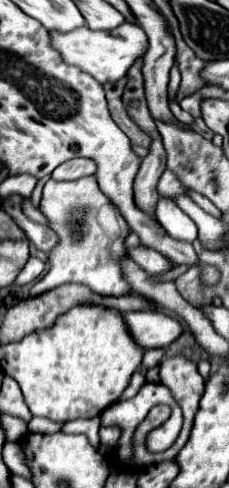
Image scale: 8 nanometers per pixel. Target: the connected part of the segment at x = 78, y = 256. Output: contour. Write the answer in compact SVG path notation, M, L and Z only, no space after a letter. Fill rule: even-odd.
M83 177L83 179L75 179L75 181L55 181L49 179L43 187L43 199L41 199L41 213L49 219L51 229L59 235L59 245L49 253L49 269L47 273L31 287L31 297L39 297L43 293L47 293L49 289L61 287L65 283L79 283L79 285L87 285L89 289L93 289L99 295L127 295L129 293L129 285L125 283L125 279L121 277L121 269L119 269L119 257L125 255L125 247L123 241L127 237L127 233L131 231L125 223L125 219L119 215L119 211L115 209L117 215L117 223L121 225L121 237L107 237L103 235L103 207L113 207L113 203L103 195L103 191L97 185L95 177Z

